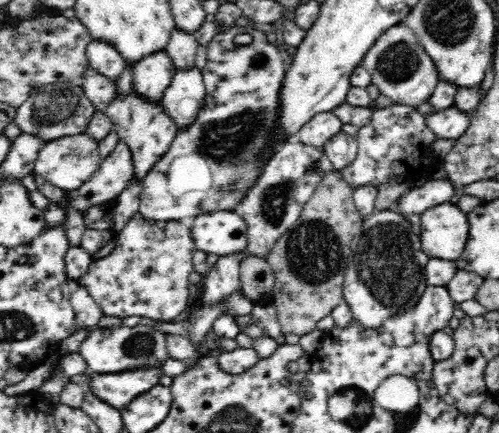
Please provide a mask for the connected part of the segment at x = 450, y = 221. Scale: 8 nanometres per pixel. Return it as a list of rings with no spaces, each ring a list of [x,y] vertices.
[[[448,202],[424,210],[419,233],[424,255],[432,259],[458,259],[468,237],[467,221],[467,214]]]

